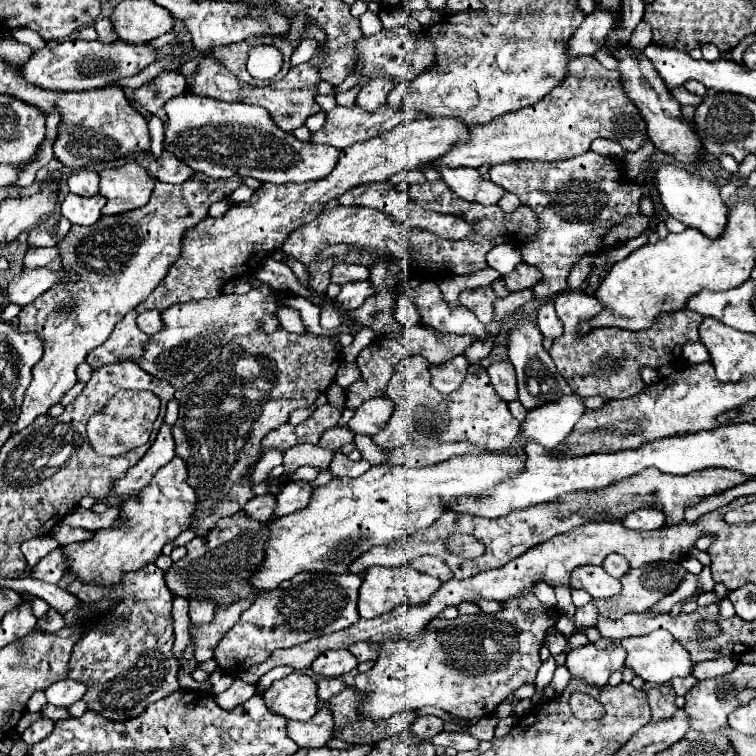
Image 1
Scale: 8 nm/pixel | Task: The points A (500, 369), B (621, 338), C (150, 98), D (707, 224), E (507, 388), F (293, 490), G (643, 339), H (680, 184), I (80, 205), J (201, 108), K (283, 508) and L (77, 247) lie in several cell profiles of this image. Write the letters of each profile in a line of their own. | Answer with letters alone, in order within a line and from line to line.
A E
B G
C
D H
F K
I
J
L

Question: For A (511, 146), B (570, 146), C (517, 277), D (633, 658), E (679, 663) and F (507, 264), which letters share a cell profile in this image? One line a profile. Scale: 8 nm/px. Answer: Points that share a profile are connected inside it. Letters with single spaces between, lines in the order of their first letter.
A B
C
D E
F

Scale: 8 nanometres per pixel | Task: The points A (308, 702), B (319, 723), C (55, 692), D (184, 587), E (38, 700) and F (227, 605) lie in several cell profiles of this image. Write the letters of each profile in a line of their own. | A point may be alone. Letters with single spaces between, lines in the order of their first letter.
A
B
C
D F
E

